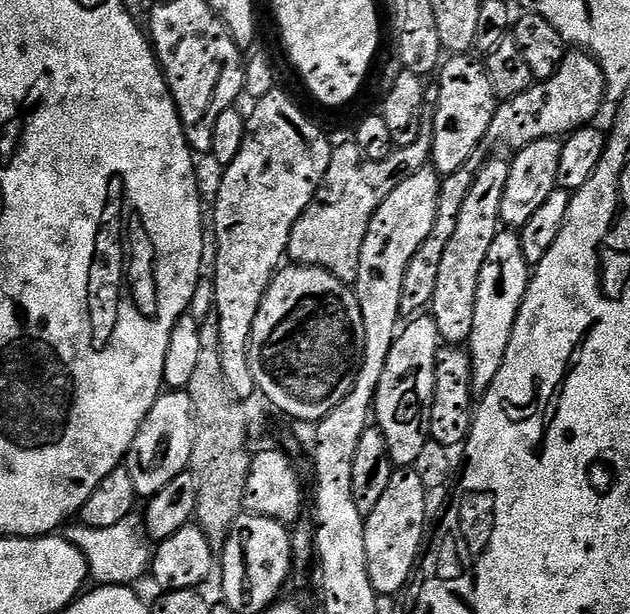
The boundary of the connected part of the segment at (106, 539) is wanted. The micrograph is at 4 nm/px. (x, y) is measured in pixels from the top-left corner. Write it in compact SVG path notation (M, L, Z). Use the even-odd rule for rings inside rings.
M140 515L123 518L123 522L107 526L104 530L73 522L64 529L63 535L67 542L71 542L71 546L75 546L75 550L79 550L79 554L83 554L94 585L111 588L133 586L144 572L146 575L150 571L151 541L145 534L145 525Z

